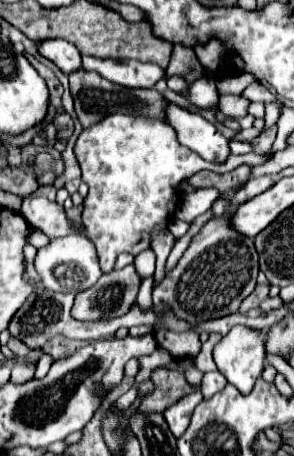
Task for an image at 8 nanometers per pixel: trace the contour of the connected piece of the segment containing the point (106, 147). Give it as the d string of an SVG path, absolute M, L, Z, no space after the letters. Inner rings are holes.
M109 114L101 122L85 128L75 142L75 156L83 170L83 182L89 184L81 222L83 236L97 246L101 270L105 274L113 270L121 252L137 256L149 248L151 228L155 224L167 224L173 218L179 202L175 184L201 170L224 174L243 164L261 164L261 156L255 154L229 154L223 164L205 162L199 154L185 150L185 146L177 142L167 122L129 114Z

